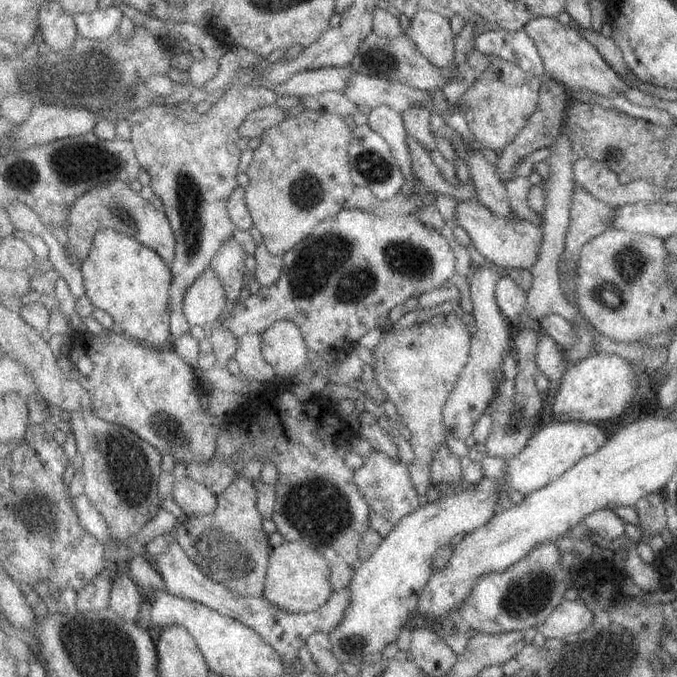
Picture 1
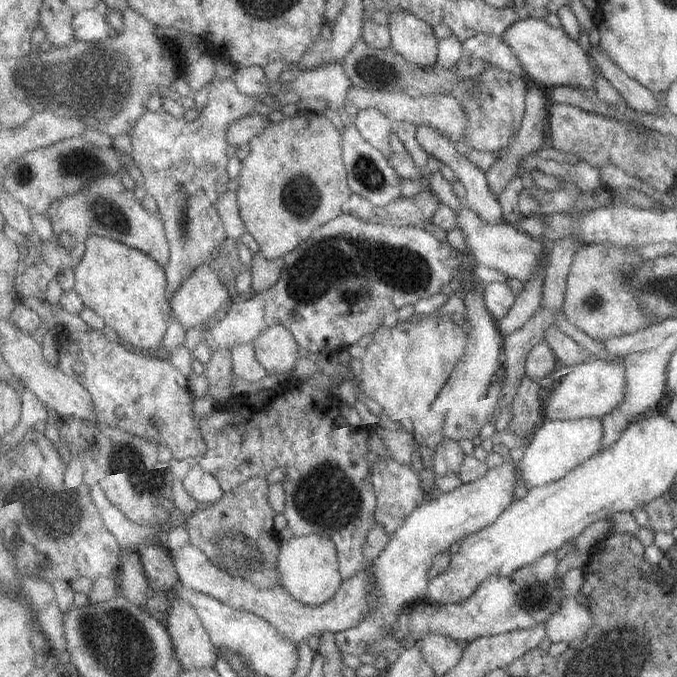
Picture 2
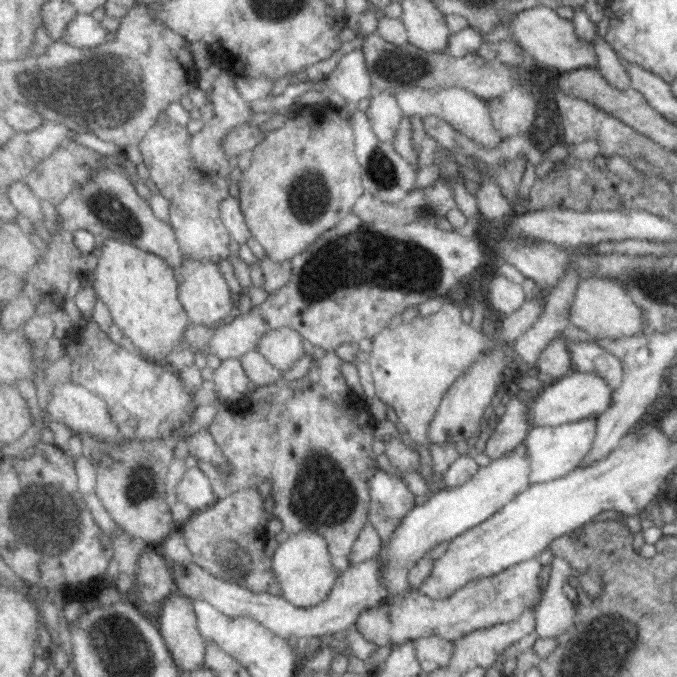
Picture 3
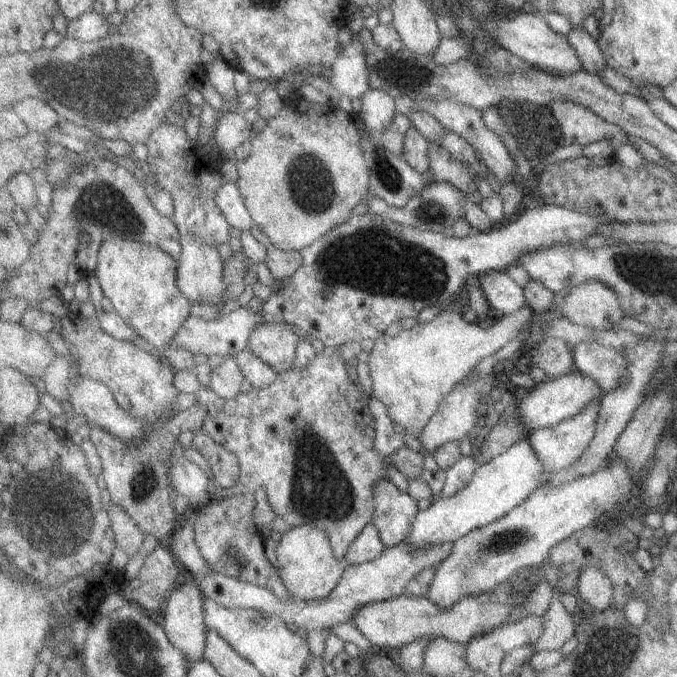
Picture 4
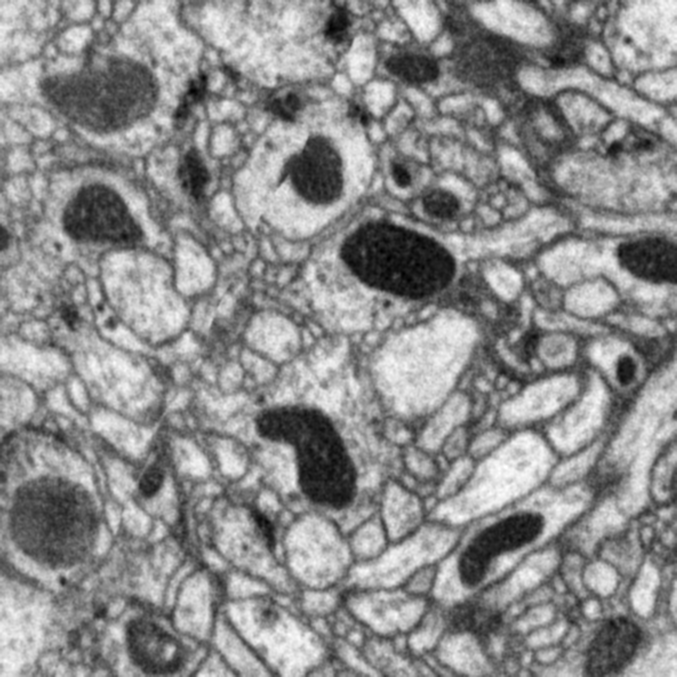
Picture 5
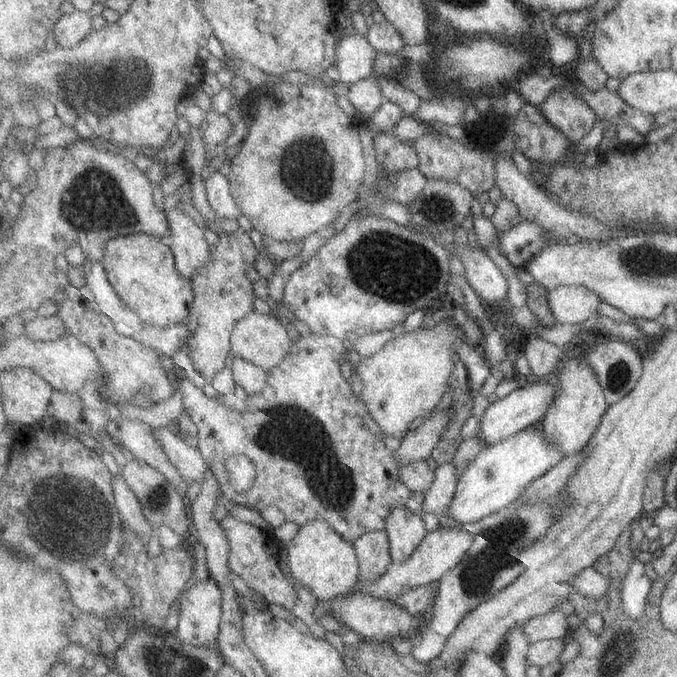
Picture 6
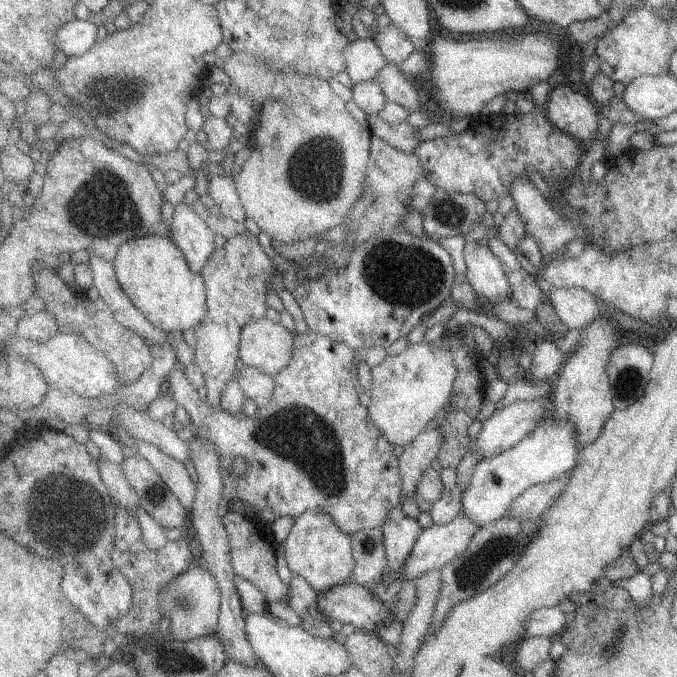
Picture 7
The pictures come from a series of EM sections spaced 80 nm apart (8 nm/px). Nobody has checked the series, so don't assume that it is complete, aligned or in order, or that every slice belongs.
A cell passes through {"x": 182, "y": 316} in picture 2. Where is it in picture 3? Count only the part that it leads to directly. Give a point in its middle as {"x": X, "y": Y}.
{"x": 204, "y": 292}

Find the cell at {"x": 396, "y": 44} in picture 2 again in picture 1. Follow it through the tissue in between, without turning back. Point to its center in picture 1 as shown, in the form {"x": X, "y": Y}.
{"x": 434, "y": 33}

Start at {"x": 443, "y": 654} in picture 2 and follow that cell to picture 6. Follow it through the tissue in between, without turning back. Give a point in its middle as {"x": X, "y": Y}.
{"x": 484, "y": 676}

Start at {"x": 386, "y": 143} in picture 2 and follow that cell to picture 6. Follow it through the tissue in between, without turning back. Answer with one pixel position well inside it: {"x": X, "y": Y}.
{"x": 366, "y": 97}

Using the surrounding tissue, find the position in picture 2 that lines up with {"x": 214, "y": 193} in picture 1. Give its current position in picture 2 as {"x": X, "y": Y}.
{"x": 208, "y": 198}

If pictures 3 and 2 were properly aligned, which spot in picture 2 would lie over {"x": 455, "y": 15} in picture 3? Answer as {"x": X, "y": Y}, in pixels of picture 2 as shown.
{"x": 440, "y": 25}

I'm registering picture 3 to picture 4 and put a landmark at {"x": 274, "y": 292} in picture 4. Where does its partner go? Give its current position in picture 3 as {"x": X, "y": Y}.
{"x": 271, "y": 298}

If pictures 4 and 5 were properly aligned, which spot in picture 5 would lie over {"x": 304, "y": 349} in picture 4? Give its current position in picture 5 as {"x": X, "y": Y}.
{"x": 308, "y": 340}

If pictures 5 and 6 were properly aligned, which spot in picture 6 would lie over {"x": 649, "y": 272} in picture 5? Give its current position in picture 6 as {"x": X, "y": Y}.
{"x": 638, "y": 277}

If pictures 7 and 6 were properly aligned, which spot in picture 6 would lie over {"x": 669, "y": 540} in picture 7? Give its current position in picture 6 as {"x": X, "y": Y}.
{"x": 662, "y": 536}

